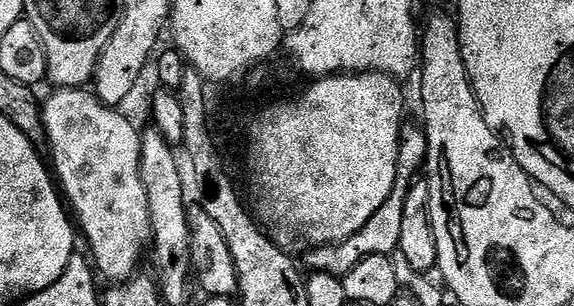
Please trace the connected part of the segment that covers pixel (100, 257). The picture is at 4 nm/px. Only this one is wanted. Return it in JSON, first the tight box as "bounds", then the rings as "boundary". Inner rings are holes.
{"bounds":[41,88,153,278],"boundary":[[[63,88],[54,93],[49,101],[44,101],[41,123],[43,132],[53,136],[53,160],[57,163],[55,176],[59,181],[60,191],[71,205],[72,215],[80,231],[82,228],[89,239],[89,248],[94,256],[92,259],[100,265],[99,263],[107,263],[110,256],[111,259],[117,260],[117,272],[121,278],[128,277],[129,267],[133,264],[133,251],[136,250],[137,244],[148,245],[153,231],[149,198],[141,173],[141,132],[121,110],[104,104],[92,91],[85,88]],[[57,120],[69,120],[69,125],[66,128],[57,128]]]}

